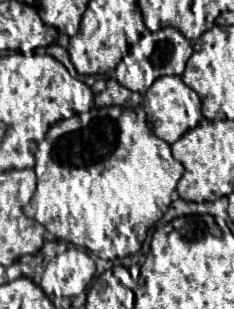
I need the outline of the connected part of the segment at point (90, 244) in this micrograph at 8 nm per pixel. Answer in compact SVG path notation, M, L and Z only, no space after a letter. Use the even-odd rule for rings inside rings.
M143 106L93 108L87 114L75 114L55 122L35 154L37 190L23 208L27 218L43 224L57 240L71 242L91 254L115 260L131 256L141 249L147 230L159 222L171 204L171 194L183 176L183 166L171 156L171 146L153 134Z

